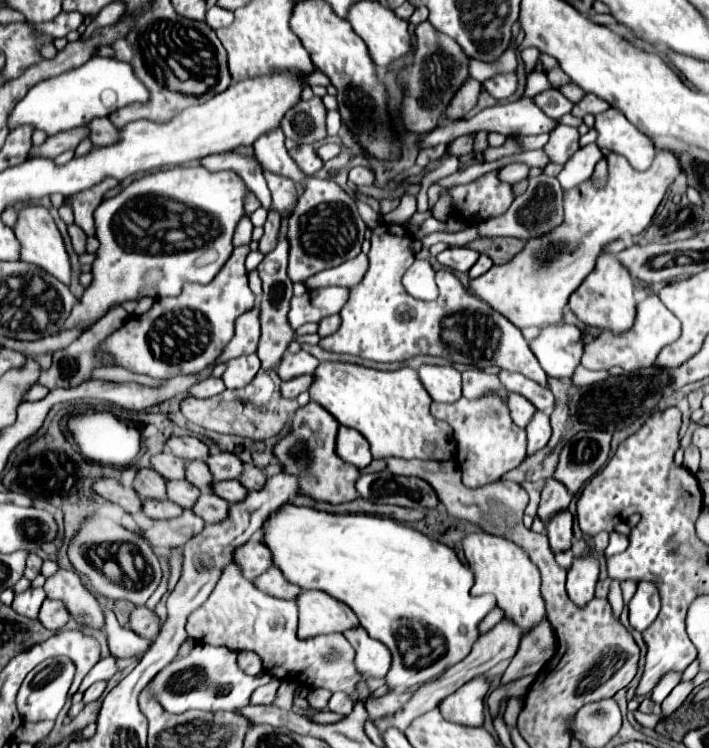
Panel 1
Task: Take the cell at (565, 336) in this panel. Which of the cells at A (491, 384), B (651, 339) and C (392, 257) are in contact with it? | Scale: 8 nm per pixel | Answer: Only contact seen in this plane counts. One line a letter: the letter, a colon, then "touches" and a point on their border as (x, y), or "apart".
A: apart
B: touches (583, 352)
C: touches (538, 361)

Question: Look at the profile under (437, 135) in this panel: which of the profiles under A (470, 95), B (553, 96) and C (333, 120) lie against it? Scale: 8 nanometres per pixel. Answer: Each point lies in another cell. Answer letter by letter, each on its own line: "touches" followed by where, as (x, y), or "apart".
A: touches (454, 120)
B: touches (543, 110)
C: apart

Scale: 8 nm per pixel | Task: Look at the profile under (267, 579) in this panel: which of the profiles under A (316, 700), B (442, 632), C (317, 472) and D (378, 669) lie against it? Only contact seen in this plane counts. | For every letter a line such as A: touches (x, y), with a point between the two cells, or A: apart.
A: apart
B: touches (286, 578)
C: apart
D: apart

